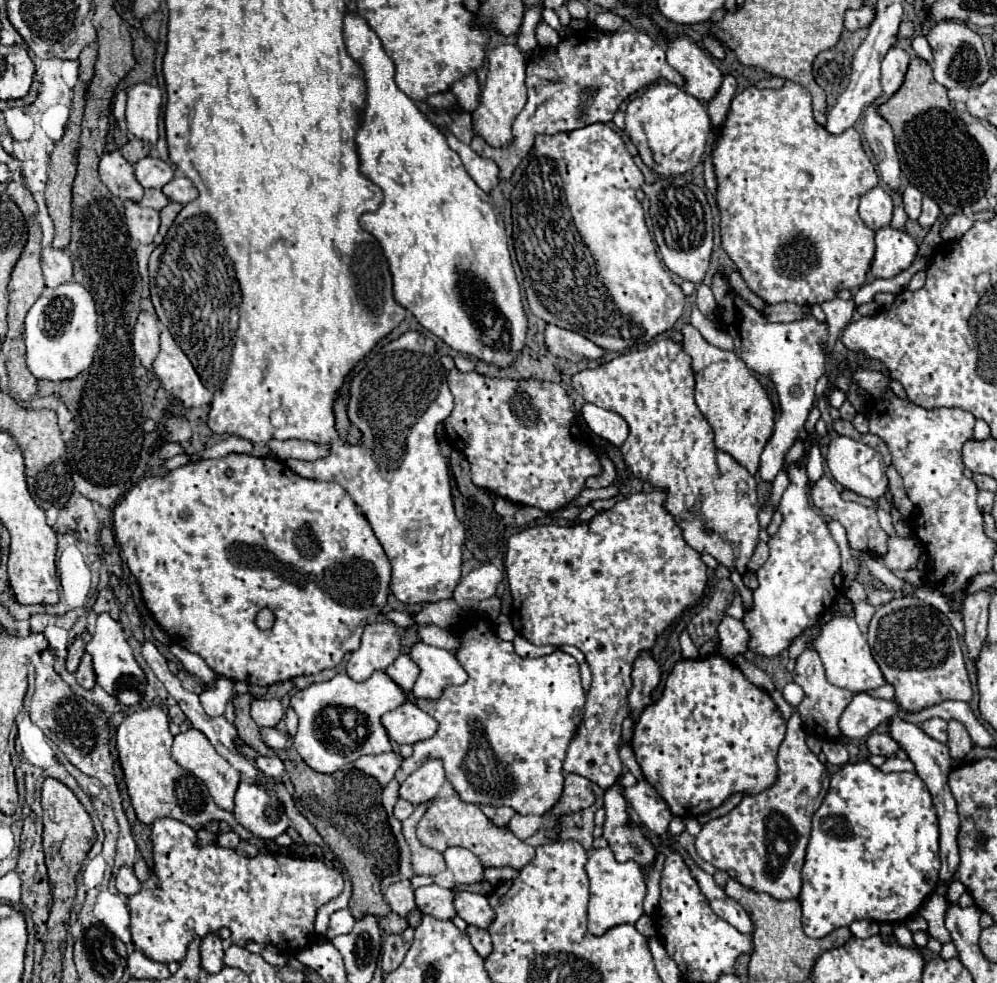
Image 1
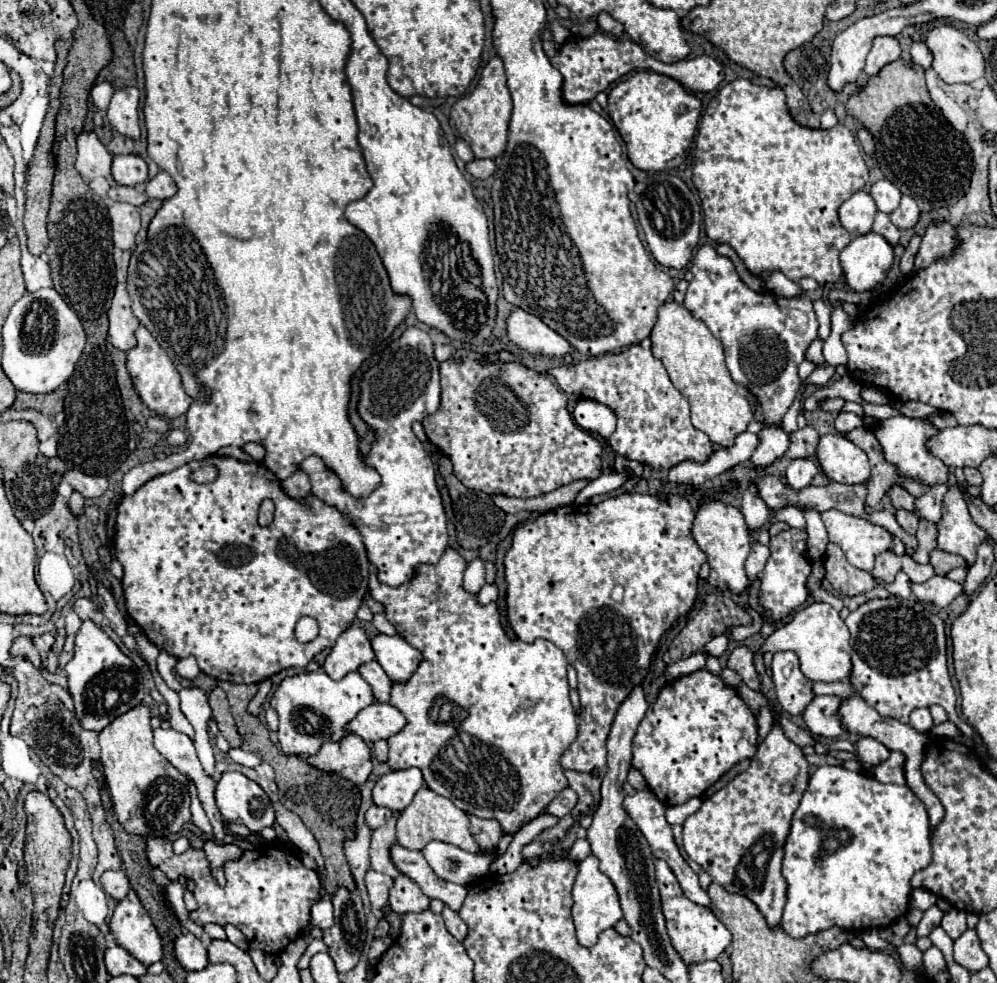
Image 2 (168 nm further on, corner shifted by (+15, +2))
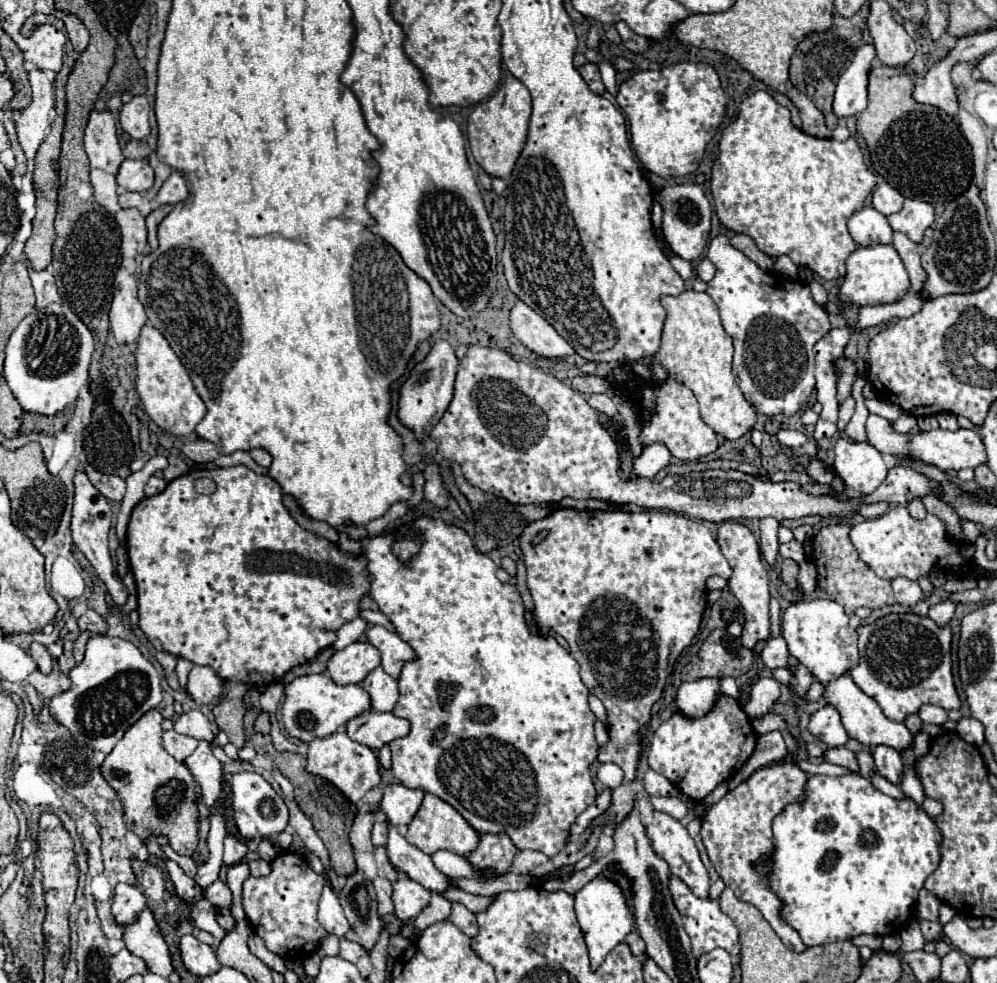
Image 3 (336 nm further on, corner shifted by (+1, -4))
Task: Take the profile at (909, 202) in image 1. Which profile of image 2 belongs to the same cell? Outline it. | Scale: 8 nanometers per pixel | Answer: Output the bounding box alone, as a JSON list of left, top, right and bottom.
[870,178,902,214]

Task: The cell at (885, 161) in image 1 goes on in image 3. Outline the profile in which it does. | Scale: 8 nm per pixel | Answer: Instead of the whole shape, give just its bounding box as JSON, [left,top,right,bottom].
[892,232,926,292]

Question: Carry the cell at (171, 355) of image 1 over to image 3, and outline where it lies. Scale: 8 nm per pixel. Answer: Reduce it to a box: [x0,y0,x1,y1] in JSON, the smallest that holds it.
[136,324,206,436]

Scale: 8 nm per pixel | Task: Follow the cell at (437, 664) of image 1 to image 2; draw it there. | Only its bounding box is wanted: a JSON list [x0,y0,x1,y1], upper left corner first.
[372,634,422,682]

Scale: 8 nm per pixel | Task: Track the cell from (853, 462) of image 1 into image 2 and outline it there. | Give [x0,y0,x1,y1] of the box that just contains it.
[816,434,870,484]

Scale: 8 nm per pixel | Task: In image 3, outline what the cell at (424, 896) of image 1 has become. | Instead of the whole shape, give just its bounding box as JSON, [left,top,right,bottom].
[392,876,430,922]

